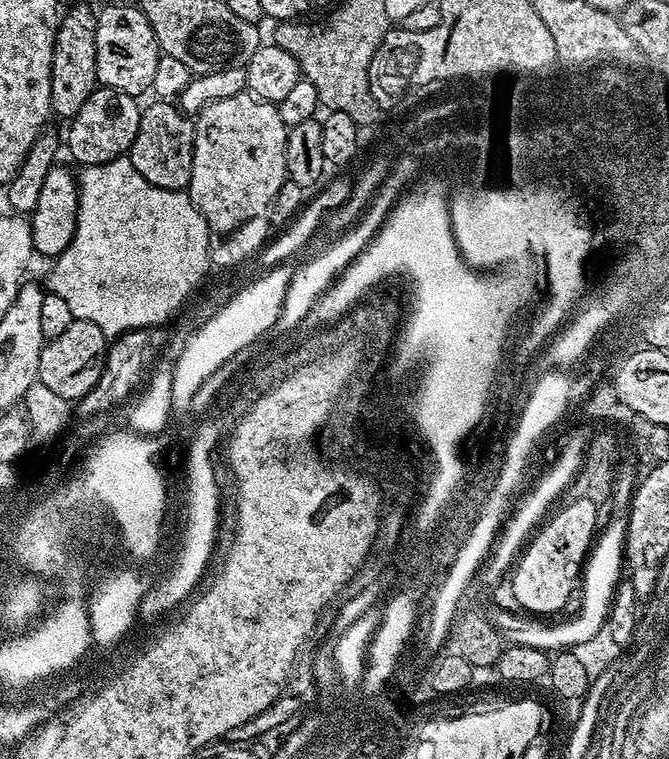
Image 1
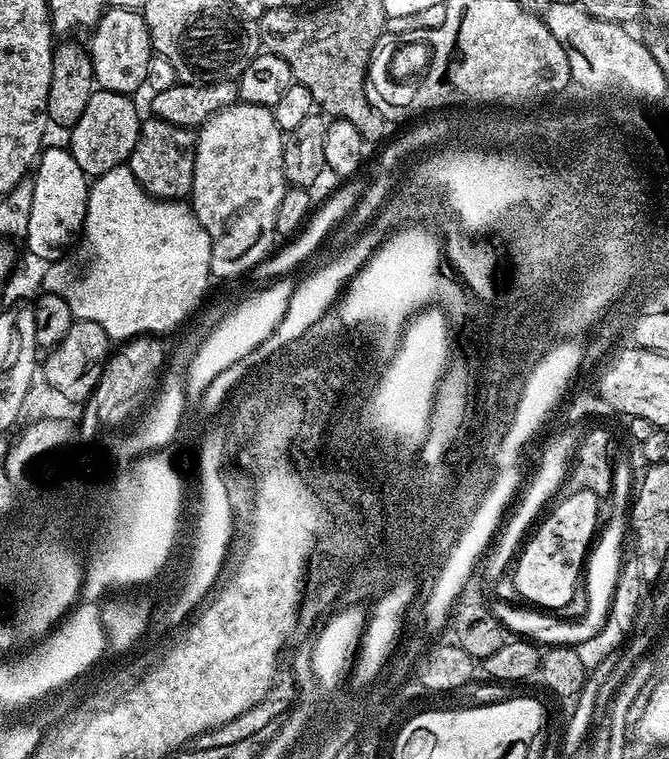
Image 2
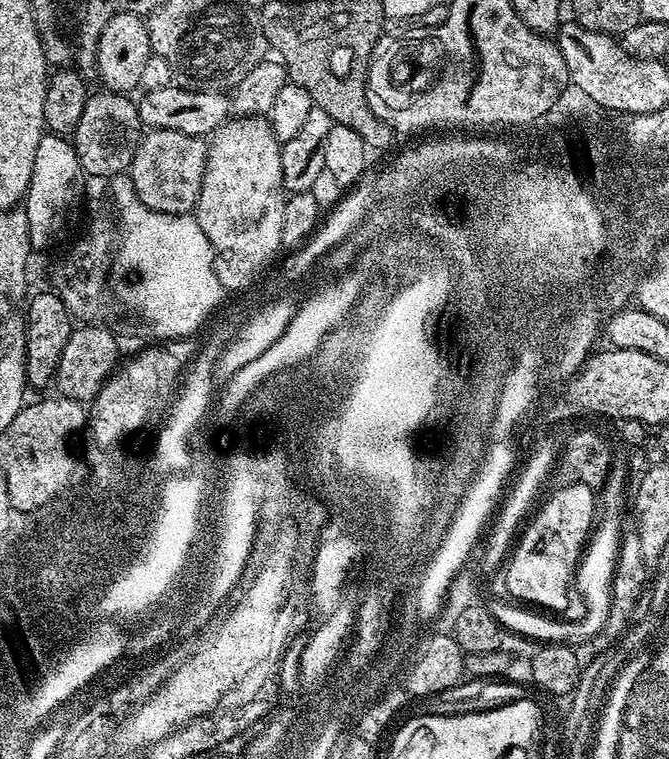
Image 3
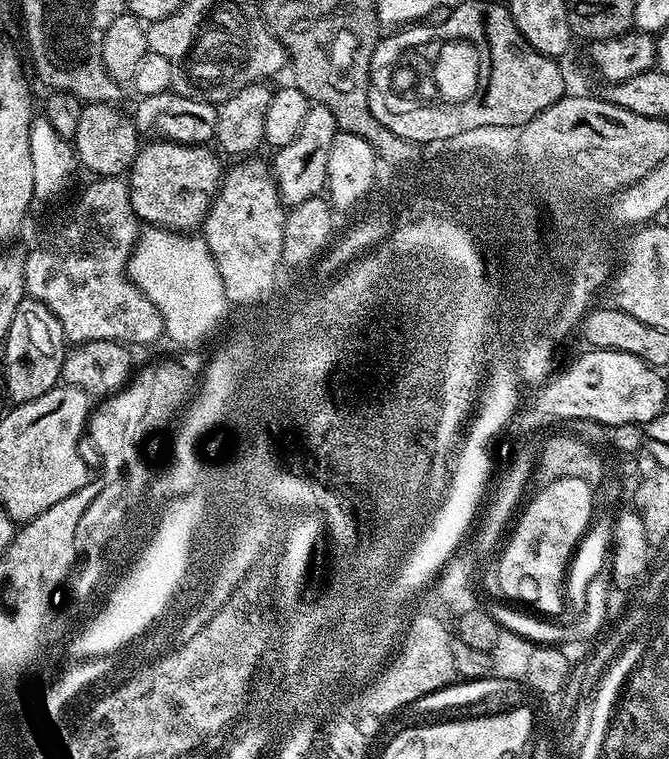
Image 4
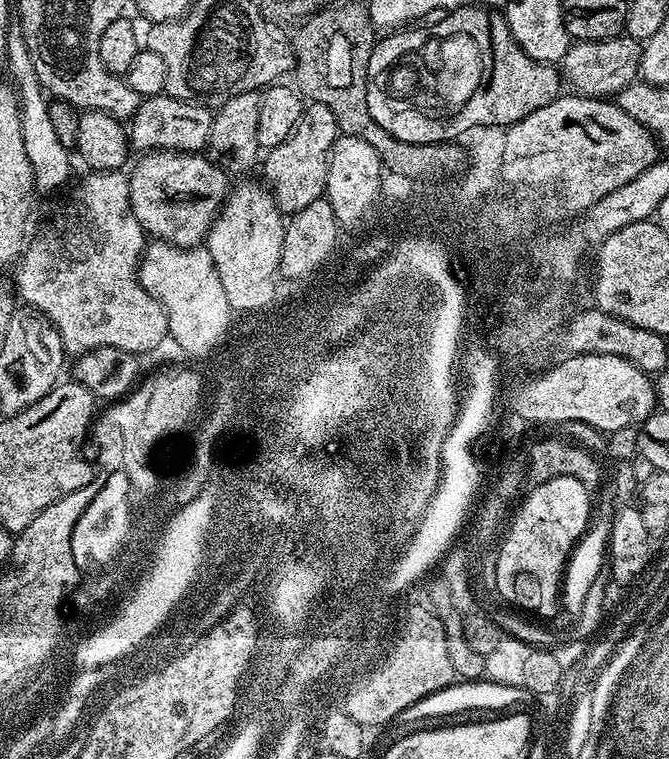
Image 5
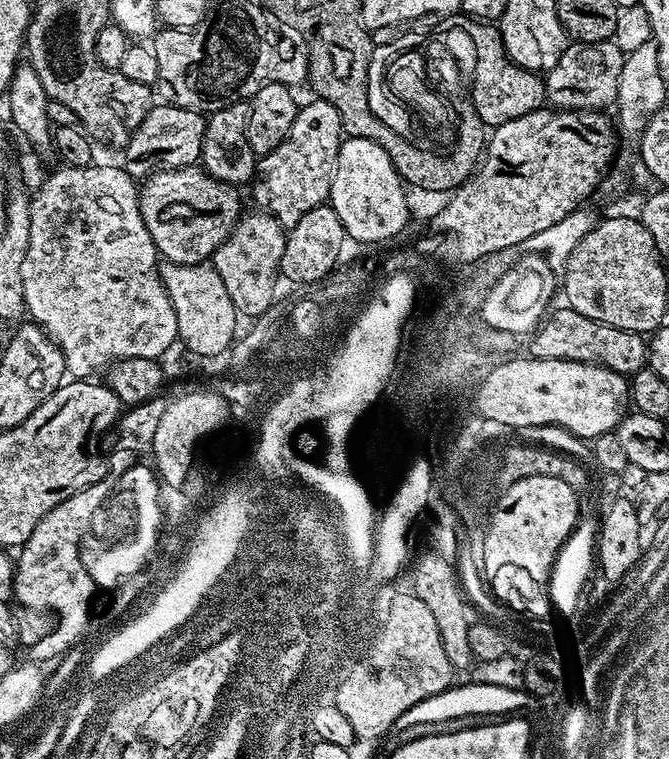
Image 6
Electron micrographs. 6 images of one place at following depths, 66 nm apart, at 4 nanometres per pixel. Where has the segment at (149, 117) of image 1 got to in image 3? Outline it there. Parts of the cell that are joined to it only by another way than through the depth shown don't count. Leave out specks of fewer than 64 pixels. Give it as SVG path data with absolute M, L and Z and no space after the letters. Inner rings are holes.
M154 128L143 133L130 167L132 185L136 196L142 203L150 206L152 210L179 216L191 213L195 209L202 190L202 178L207 171L208 140L205 137L191 136L182 134L178 130L162 130L161 128Z

